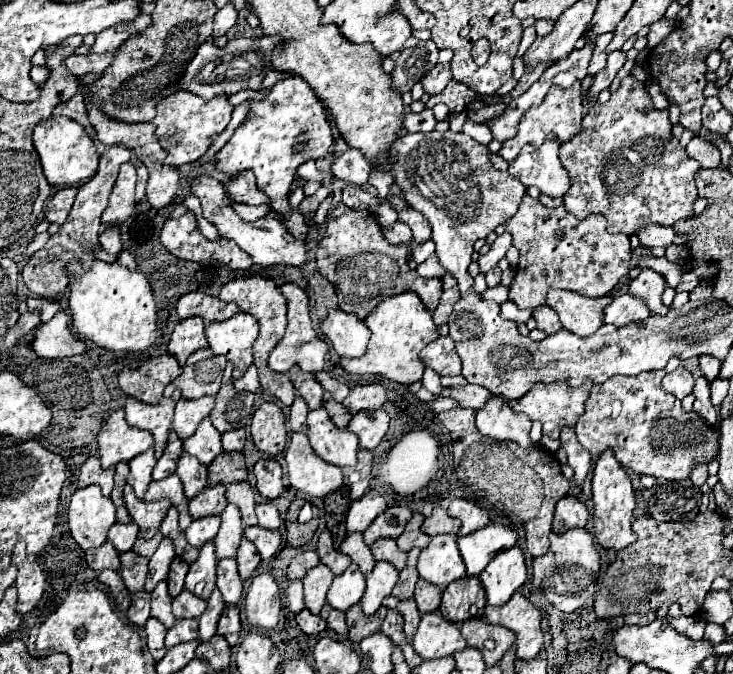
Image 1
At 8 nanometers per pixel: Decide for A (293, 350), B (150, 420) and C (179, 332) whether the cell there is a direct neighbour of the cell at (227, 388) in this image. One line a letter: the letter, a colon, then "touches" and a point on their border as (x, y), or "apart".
A: apart
B: apart
C: apart

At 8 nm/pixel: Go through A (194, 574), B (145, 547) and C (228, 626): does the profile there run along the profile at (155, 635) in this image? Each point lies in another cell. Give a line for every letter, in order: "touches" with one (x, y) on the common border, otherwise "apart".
A: apart
B: apart
C: apart

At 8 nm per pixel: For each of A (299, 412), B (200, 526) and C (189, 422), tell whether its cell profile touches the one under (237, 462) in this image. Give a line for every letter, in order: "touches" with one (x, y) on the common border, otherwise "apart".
A: apart
B: apart
C: apart

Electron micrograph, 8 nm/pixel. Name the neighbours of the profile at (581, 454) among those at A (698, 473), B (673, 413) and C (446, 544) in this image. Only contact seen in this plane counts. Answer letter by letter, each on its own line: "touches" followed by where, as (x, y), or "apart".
A: apart
B: touches (582, 445)
C: apart

